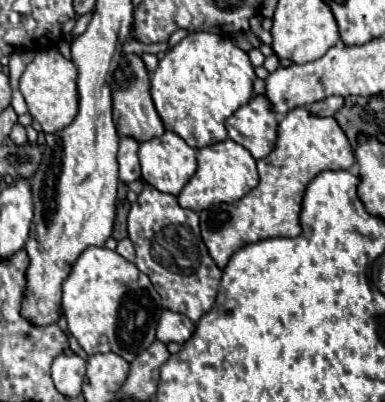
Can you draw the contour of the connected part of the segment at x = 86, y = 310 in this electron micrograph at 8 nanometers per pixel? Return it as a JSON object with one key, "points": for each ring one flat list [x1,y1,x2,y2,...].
{"points":[[87,247,63,283,63,315,87,355,115,353,131,363,155,341,161,313,161,297,149,277,117,251,105,247]]}

